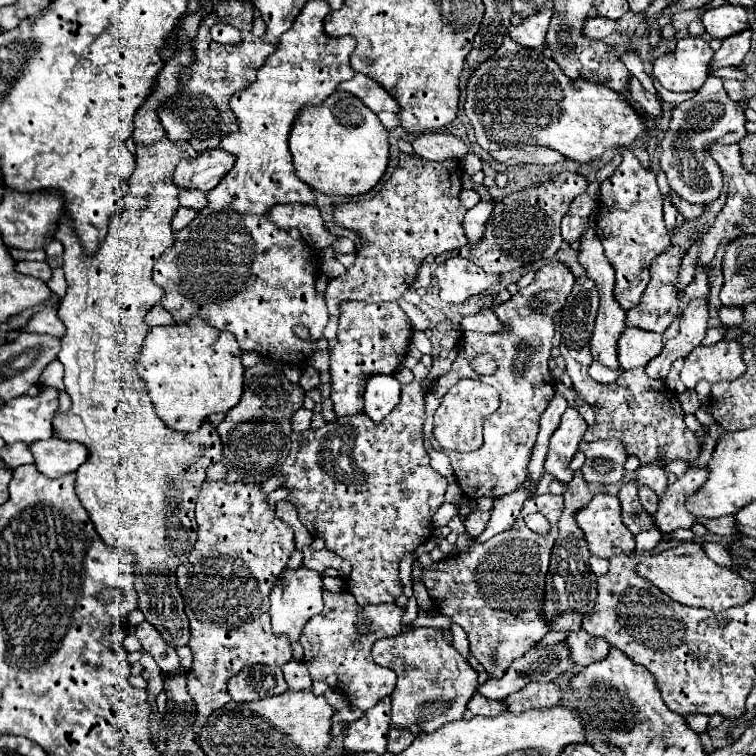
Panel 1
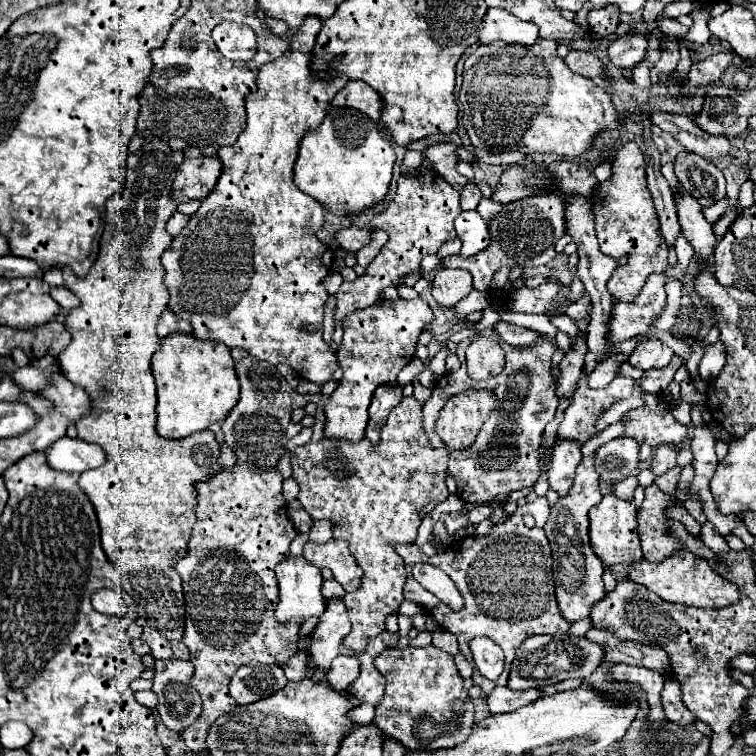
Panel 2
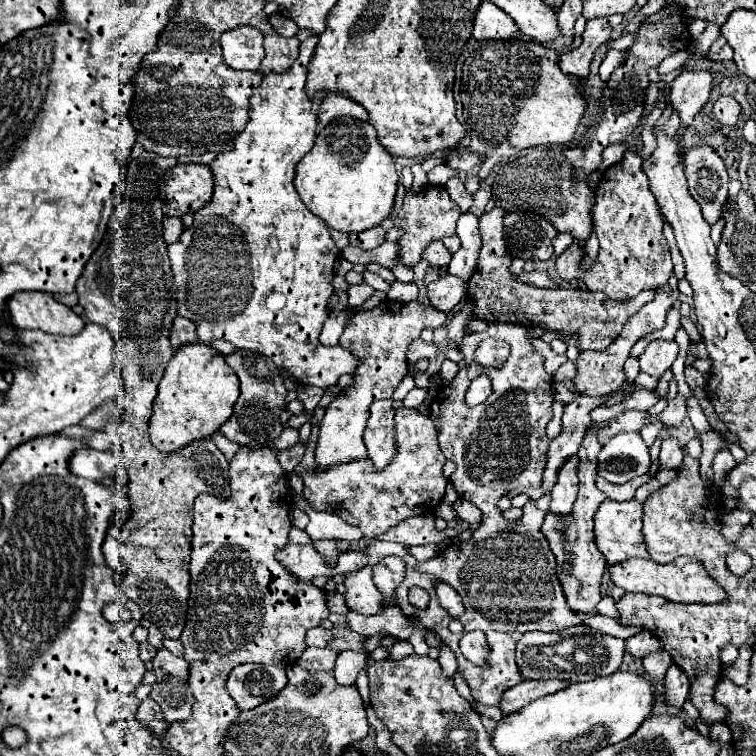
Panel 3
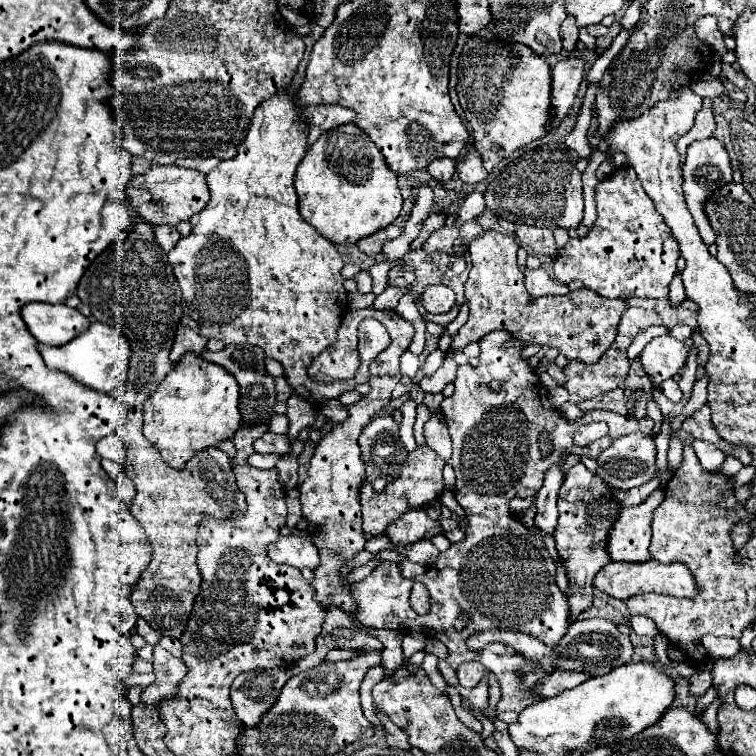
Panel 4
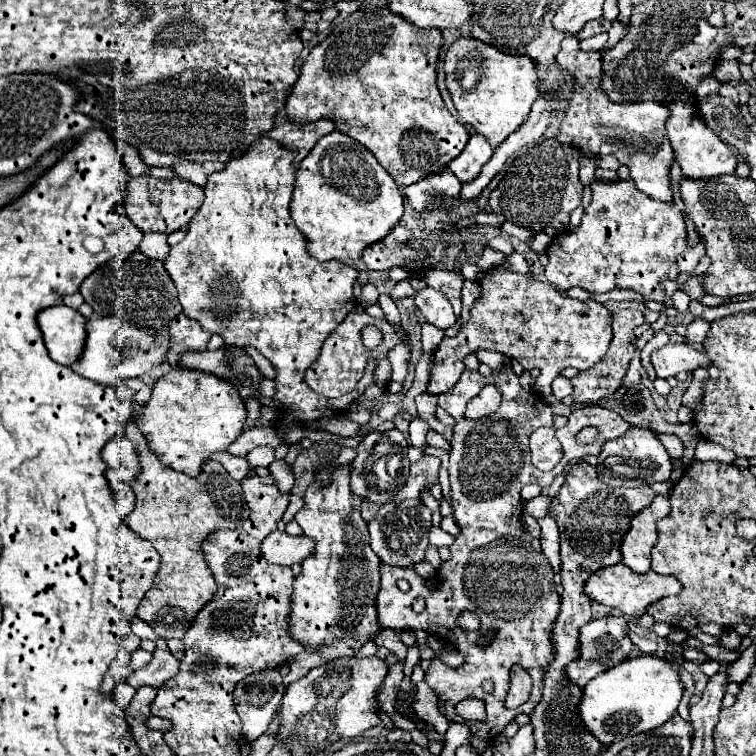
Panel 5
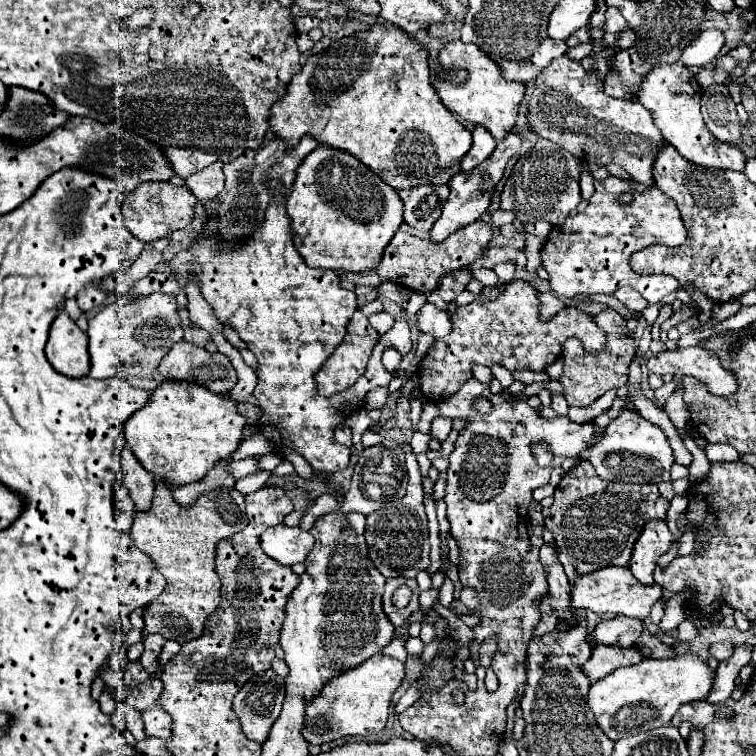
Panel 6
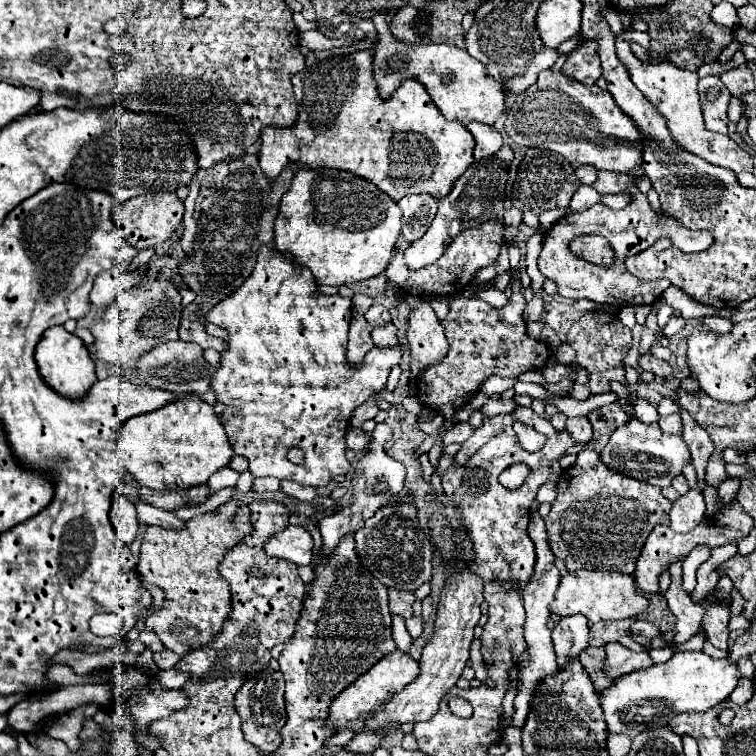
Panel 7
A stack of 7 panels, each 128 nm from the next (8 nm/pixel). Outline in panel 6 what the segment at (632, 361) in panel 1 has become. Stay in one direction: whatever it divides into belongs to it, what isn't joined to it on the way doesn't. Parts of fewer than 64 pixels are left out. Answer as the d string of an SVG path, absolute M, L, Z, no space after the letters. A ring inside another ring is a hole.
M690 346L682 350L668 350L648 358L646 368L654 374L672 376L692 376L700 380L714 396L732 396L738 388L738 380L728 372L714 350Z

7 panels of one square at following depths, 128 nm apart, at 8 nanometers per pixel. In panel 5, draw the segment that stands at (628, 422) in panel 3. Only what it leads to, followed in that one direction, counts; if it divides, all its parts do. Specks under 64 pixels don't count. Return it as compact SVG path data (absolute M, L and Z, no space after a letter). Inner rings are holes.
M512 368L502 372L492 372L492 376L482 376L476 370L464 370L458 384L454 384L448 392L438 396L438 406L444 408L450 416L456 418L454 436L452 436L452 450L450 450L450 496L452 496L452 516L460 528L460 534L450 546L452 560L442 564L440 576L444 582L438 582L438 590L428 590L425 580L412 569L392 568L382 564L382 586L376 598L378 620L382 628L410 628L410 630L426 630L430 634L442 636L442 640L454 646L466 660L462 668L446 668L442 662L432 662L432 668L426 670L426 684L434 690L440 702L440 714L446 716L448 722L466 724L472 736L482 738L484 742L494 742L504 726L512 722L518 714L532 714L534 706L540 700L540 688L544 684L544 668L548 660L552 660L552 644L548 644L548 628L552 628L552 620L556 620L556 612L560 610L560 596L554 590L554 576L552 568L544 560L539 539L526 538L526 530L520 522L522 518L522 496L520 490L526 484L550 486L552 480L564 470L570 460L578 460L582 456L600 454L600 448L606 440L614 440L622 436L630 424L614 414L614 428L608 428L608 414L606 426L604 416L600 424L598 408L588 409L588 416L578 426L564 426L558 428L558 440L562 442L564 456L560 464L550 470L542 472L530 462L528 450L528 436L540 426L554 426L552 410L546 402L542 402L534 392L522 390L518 384L518 376ZM494 384L502 392L502 404L490 418L484 420L466 420L464 410L468 400L472 400L482 386ZM598 420L598 437L592 444L580 444L576 440L578 432L592 421ZM488 566L514 566L516 570L488 570ZM398 578L406 578L410 582L410 592L400 592L396 586ZM416 598L426 600L426 608L422 614L410 614L410 606ZM470 610L480 618L480 630L468 632L458 626L458 616ZM490 626L498 628L494 642L488 648L476 648L476 640L482 632ZM514 664L520 664L534 680L530 698L518 706L516 710L508 710L504 706L504 698L510 686L510 670ZM494 680L494 692L484 694L482 682ZM468 696L476 696L486 704L486 720L484 722L464 722L454 712L454 706Z

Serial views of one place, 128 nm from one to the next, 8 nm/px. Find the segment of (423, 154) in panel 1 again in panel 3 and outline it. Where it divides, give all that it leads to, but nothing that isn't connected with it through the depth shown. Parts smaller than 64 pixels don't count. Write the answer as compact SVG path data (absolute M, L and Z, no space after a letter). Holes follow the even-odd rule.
M452 178L452 182L446 182L446 190L448 190L450 198L458 204L458 208L460 208L460 212L462 212L462 214L470 210L470 206L472 206L474 198L466 192L466 188L464 188L464 184L462 184L462 180L460 180L460 178Z

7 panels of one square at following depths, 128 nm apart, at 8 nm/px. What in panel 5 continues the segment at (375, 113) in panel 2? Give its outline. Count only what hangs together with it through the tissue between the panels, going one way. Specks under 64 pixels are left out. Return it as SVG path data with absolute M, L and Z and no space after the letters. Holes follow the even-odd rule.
M318 120L316 124L304 124L304 128L292 128L292 124L284 122L272 128L270 132L266 132L266 138L280 142L280 146L286 150L294 150L296 158L292 160L292 166L298 168L298 164L302 162L304 156L308 156L312 146L332 130L334 128L332 124L328 124L328 120Z

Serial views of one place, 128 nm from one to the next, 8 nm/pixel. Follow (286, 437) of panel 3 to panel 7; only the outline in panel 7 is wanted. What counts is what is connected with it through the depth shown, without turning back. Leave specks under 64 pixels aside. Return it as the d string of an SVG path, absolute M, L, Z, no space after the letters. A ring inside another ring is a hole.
M222 468L220 472L216 472L210 480L208 480L208 484L210 484L210 488L208 488L208 496L214 496L218 490L222 490L222 488L232 488L234 484L236 484L236 480L238 480L238 472L234 472L232 468Z

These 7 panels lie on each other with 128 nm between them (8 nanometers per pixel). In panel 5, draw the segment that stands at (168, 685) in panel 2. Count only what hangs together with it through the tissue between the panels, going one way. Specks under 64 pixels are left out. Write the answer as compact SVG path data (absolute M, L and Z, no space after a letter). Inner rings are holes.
M158 638L156 648L152 652L152 660L144 668L134 670L132 676L128 678L128 684L134 688L140 688L140 686L160 688L164 684L164 680L168 680L170 676L176 674L176 668L178 668L178 660L170 654L166 640Z

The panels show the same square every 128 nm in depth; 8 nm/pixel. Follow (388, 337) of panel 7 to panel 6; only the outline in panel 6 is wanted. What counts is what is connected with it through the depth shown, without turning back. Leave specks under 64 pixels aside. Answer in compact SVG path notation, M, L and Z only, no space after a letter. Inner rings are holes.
M380 312L380 314L376 314L376 316L370 316L368 320L370 320L372 328L374 328L378 334L388 332L388 330L392 328L392 324L394 324L394 318L392 318L390 314L386 314L386 312Z

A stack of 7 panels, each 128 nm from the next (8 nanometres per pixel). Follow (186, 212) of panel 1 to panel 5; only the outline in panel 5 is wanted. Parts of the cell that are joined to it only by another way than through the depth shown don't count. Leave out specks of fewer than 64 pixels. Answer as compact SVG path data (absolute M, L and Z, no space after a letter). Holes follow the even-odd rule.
M150 232L150 234L144 234L140 252L150 260L166 260L170 246L166 244L166 236L156 236L156 232Z

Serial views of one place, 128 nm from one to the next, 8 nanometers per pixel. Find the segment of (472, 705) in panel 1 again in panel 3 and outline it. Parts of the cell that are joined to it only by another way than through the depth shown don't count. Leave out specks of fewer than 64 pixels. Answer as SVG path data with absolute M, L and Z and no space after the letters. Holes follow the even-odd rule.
M524 680L520 684L516 684L514 688L510 688L508 692L504 692L504 700L500 702L500 710L504 714L512 714L518 712L520 708L524 708L526 704L530 704L536 698L554 694L558 690L562 690L564 686L568 686L566 680Z

